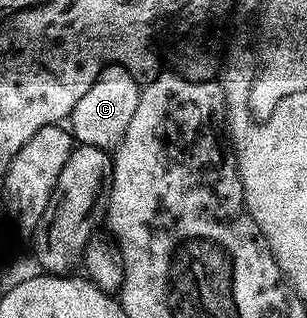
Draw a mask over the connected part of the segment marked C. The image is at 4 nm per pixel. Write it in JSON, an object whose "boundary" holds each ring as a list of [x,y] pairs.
{"boundary":[[[124,63],[108,65],[100,72],[94,87],[90,87],[90,91],[86,91],[82,99],[78,99],[78,107],[74,107],[70,118],[70,132],[79,144],[109,151],[120,148],[122,139],[130,127],[130,119],[134,119],[142,88],[141,82],[136,82],[137,74],[132,74],[131,71],[133,72]]]}

